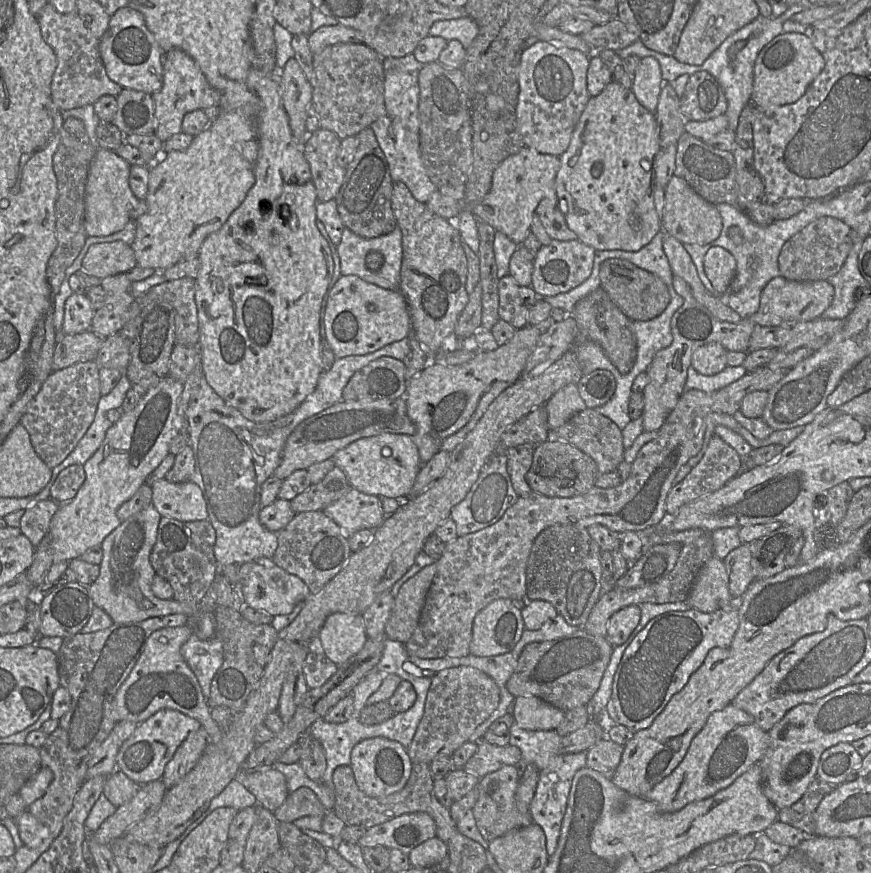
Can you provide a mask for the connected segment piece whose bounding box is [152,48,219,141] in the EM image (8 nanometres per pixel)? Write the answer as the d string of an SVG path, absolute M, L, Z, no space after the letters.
M171 49L163 53L163 86L152 94L155 106L155 134L166 141L182 131L184 116L193 110L202 109L214 113L218 102L218 92L209 84L198 64L181 49Z

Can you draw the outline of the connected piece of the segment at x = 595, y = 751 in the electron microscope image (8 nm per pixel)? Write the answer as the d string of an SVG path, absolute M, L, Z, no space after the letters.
M603 738L587 751L586 767L611 780L621 761L623 747Z

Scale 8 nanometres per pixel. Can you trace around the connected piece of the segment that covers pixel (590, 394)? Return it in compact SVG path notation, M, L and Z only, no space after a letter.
M595 370L584 375L577 383L578 392L587 409L601 407L611 400L616 381L608 370Z

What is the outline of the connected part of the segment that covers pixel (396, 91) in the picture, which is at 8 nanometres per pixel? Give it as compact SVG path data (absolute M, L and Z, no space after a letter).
M411 53L401 58L384 58L383 67L386 113L373 122L370 128L387 159L392 181L404 183L417 201L427 203L438 188L430 180L420 152L418 76L424 64L418 62Z

